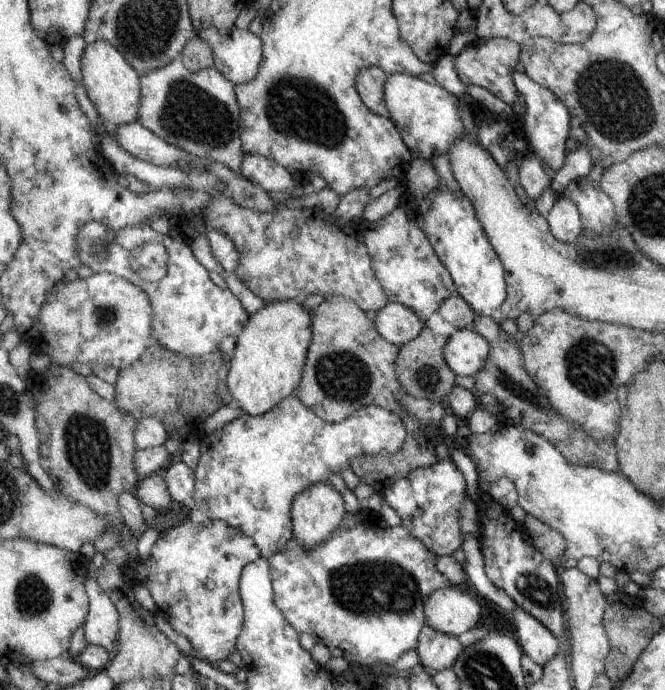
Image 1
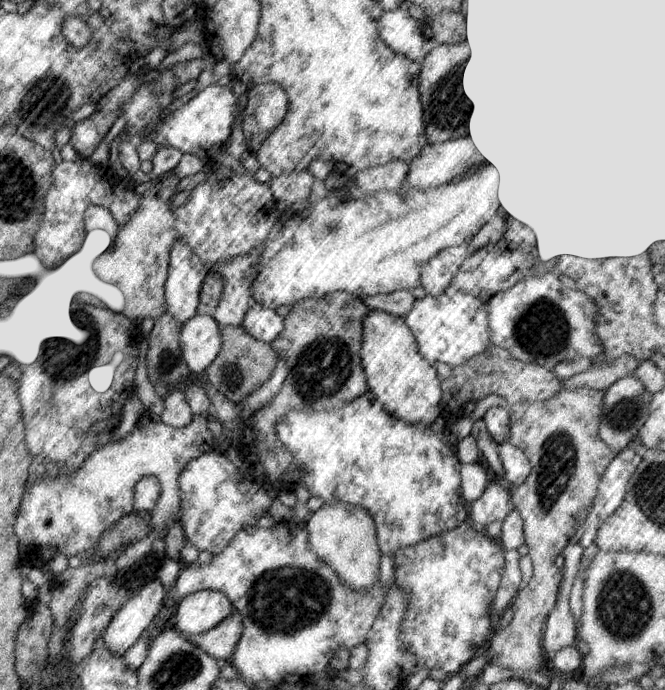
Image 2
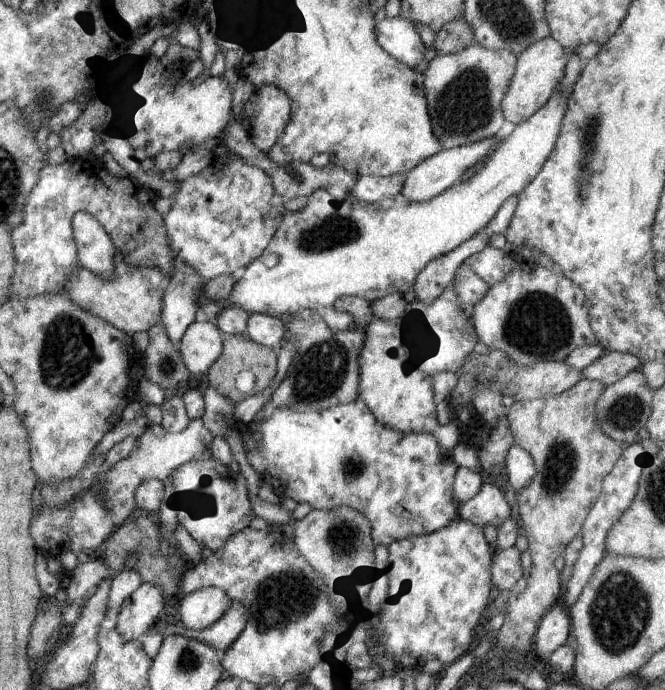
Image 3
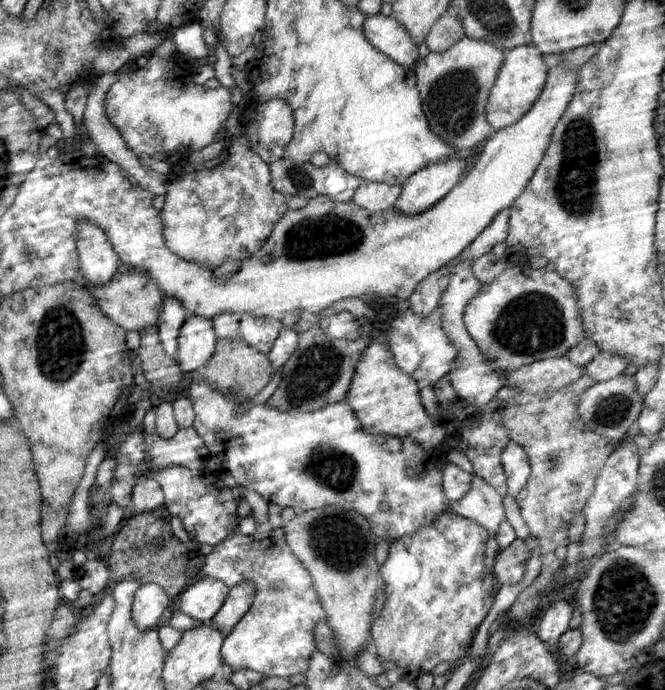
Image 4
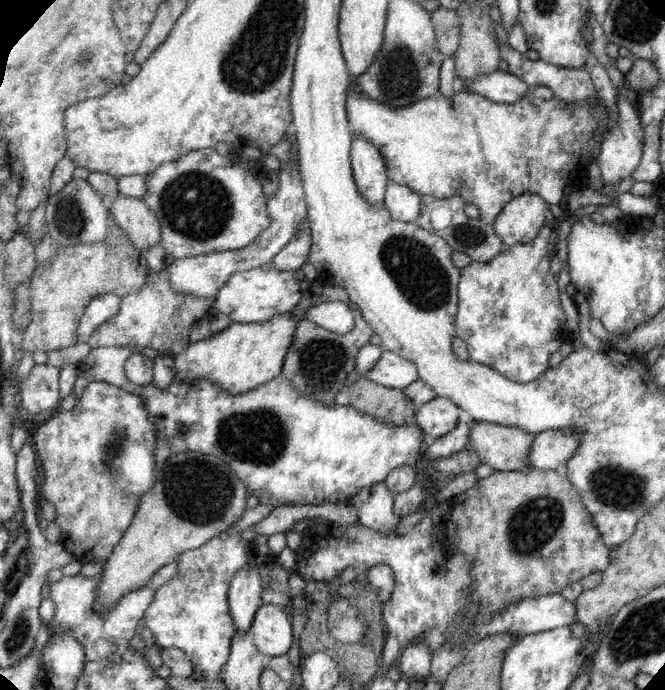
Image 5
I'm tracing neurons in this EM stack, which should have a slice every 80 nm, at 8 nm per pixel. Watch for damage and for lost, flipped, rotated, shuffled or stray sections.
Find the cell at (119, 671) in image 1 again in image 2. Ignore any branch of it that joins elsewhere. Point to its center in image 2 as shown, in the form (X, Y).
(562, 440)

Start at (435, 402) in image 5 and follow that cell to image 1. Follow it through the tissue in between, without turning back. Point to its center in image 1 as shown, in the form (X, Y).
(466, 352)

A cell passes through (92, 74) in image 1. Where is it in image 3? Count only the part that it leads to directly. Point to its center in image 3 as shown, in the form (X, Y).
(541, 68)

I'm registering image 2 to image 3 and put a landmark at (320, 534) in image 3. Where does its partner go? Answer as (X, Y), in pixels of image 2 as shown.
(324, 536)

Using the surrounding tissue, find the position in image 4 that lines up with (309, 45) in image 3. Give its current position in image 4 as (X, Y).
(313, 51)

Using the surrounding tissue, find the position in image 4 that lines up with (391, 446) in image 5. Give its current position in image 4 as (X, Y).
(206, 396)

